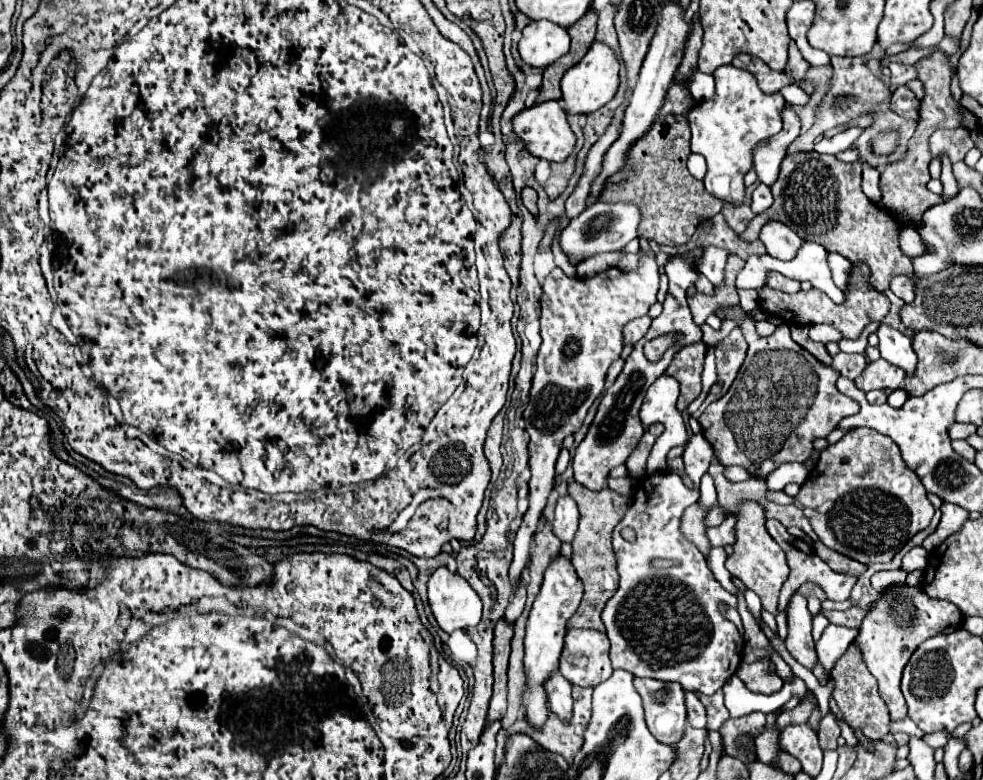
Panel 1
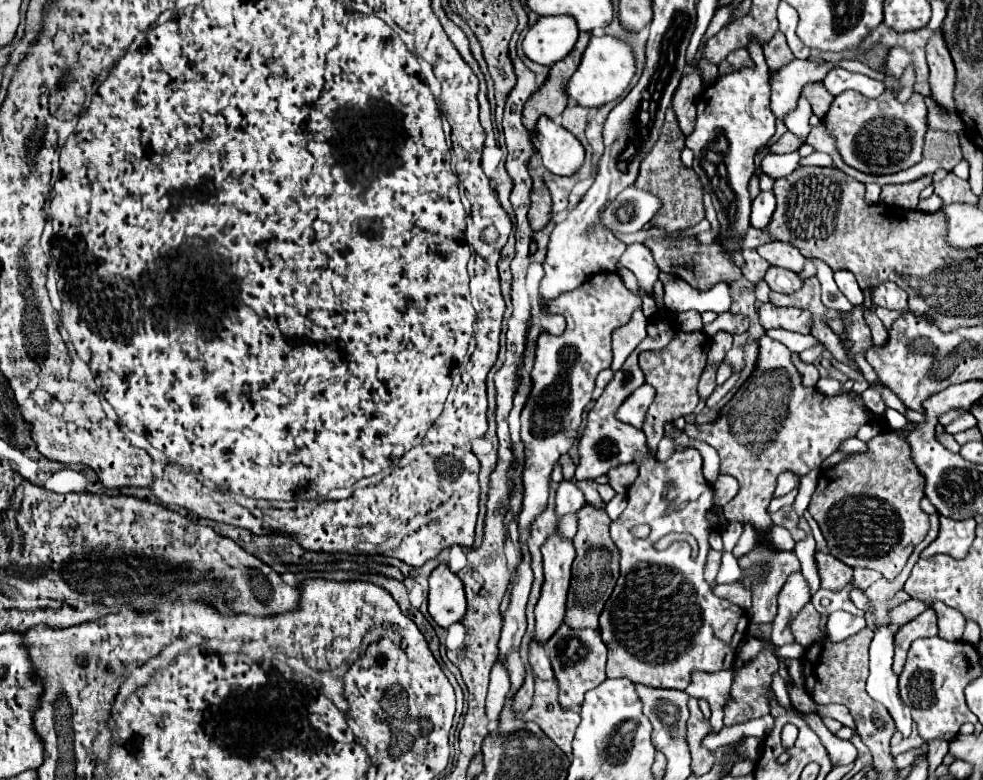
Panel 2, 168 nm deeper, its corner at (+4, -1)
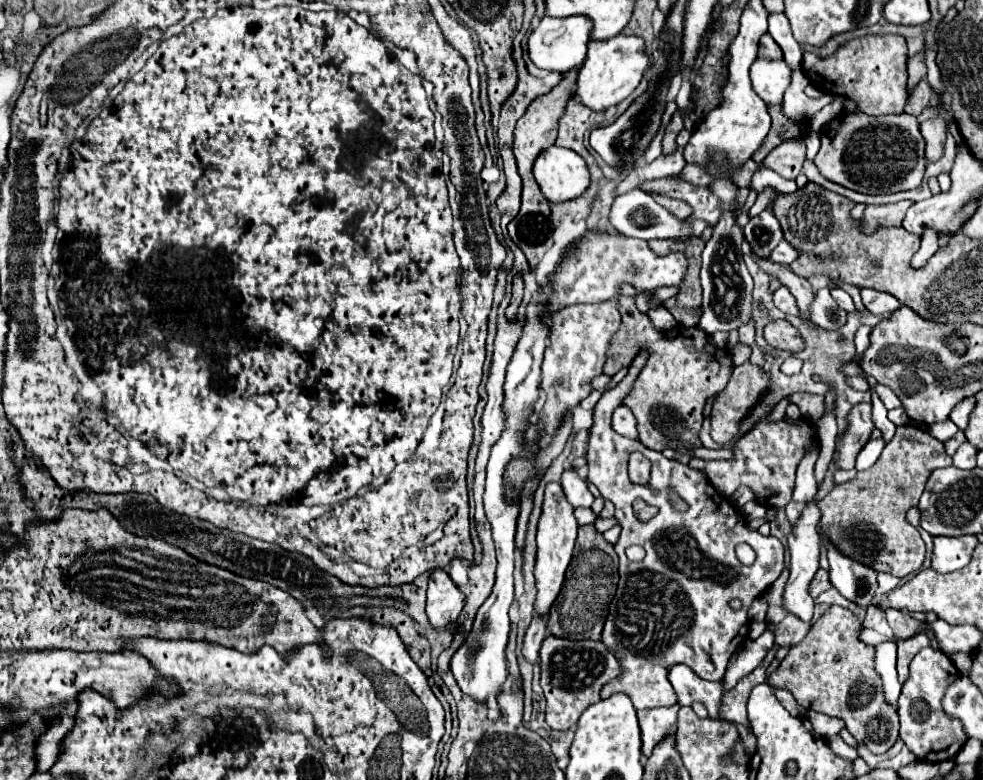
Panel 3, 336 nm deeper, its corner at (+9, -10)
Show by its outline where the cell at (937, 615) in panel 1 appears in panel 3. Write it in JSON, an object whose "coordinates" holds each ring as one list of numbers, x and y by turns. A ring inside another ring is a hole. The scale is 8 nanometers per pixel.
{"coordinates":[[918,633,918,635,910,637,910,639,898,641,898,681,900,683,904,683,906,677,908,677,908,665,912,661,912,657,920,649,924,649,928,645,930,645,930,641,928,641,928,637,924,633]]}

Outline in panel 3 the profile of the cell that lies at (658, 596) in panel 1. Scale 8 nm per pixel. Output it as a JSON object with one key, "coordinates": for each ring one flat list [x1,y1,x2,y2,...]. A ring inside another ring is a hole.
{"coordinates":[[646,349,632,361,626,377,616,387,602,393,602,399,594,407,594,425,590,429,586,451,590,469,588,481,600,489,604,499,614,503,614,517,622,527,622,533,614,543,614,551,620,557,620,581,602,629,602,643,620,661,620,675,602,687,600,697,606,699,612,693,624,691,630,695,636,709,674,705,678,701,676,691,668,681,668,669,676,663,688,663,688,667,702,679,720,681,732,653,748,635,748,605,762,595,784,569,784,545,780,539,748,531,742,513,732,507,732,503,720,495,700,471,680,461,666,459,662,453,644,447,638,439,626,439,612,431,612,413,632,389,644,361,648,361],[634,451,650,457,652,473,646,485,628,481,628,455],[668,487,678,489,680,497,688,503,686,513,676,513,670,507],[638,497,646,499,650,505,658,505,658,515,650,521,638,521,632,509,632,503],[738,543,748,543,756,551,756,561,750,567,738,561,734,553],[630,545,642,545,646,557,638,563,630,561,624,553],[732,599,746,601,746,607,732,609]]}

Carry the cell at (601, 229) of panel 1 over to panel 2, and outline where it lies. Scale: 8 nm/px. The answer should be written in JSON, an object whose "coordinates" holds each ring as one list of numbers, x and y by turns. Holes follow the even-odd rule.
{"coordinates":[[627,186,603,212,603,224,611,232,637,232,645,228,661,208,661,198,651,192]]}

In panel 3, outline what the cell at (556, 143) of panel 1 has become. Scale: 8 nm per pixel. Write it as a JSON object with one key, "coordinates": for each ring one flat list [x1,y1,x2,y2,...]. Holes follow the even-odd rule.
{"coordinates":[[550,145,534,163,534,177,550,203,568,201,584,193,590,183,586,161,572,149]]}

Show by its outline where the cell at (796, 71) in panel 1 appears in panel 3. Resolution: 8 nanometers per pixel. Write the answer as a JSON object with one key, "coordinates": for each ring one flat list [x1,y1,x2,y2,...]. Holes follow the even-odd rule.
{"coordinates":[[762,35,758,55,764,57,764,59,784,59,784,57,782,57,782,49,774,43,774,39,772,39,770,35]]}

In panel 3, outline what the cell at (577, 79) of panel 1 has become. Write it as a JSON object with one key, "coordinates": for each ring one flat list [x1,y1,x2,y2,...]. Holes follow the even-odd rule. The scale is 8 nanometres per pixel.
{"coordinates":[[620,33,606,41,590,41,586,61,578,71,574,97,592,111,604,111,608,107,614,107,638,87,646,65,648,57,644,53,644,41,640,37,628,37]]}

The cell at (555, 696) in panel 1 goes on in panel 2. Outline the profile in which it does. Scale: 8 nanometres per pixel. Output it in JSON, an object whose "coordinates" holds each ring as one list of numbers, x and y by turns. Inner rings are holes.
{"coordinates":[[533,640,529,646,529,664,537,676,541,676,543,680,553,680,553,668,549,656,545,652,545,646,539,644,537,640]]}

